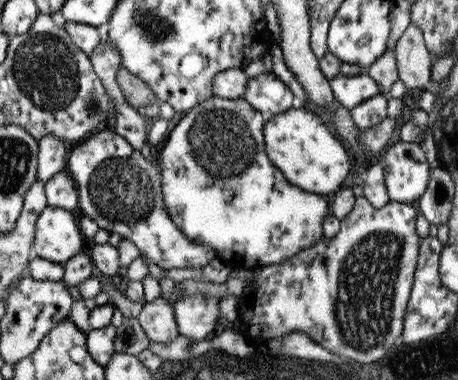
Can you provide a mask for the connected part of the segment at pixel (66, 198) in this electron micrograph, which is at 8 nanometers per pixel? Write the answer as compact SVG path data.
M64 171L52 174L52 177L44 184L44 193L48 206L76 212L77 193L75 185Z

